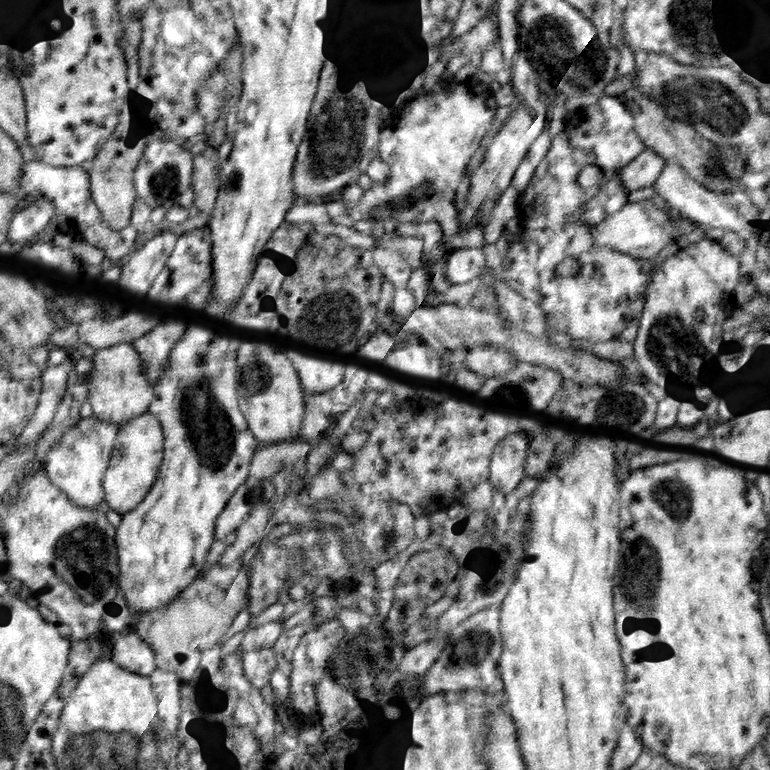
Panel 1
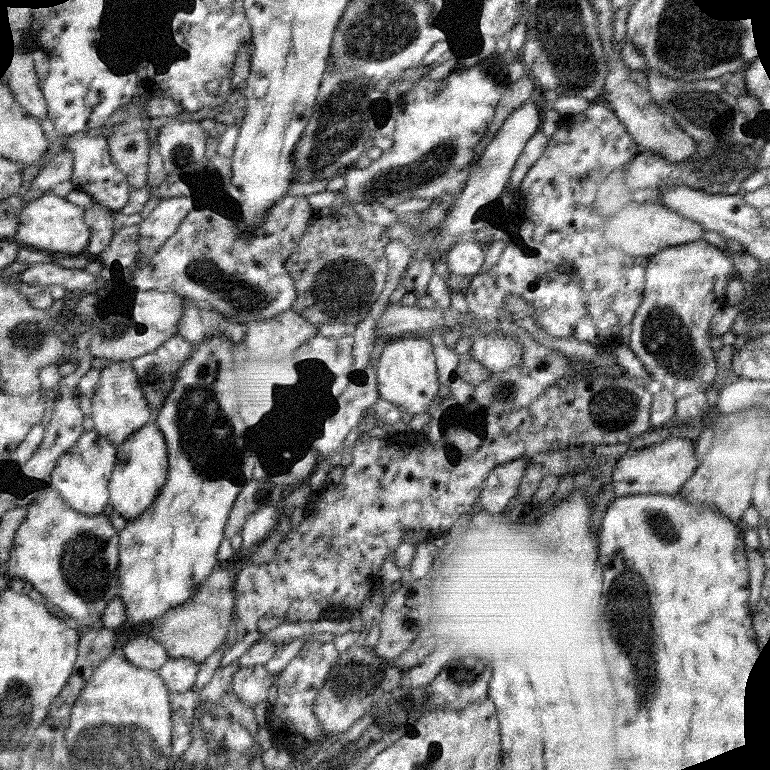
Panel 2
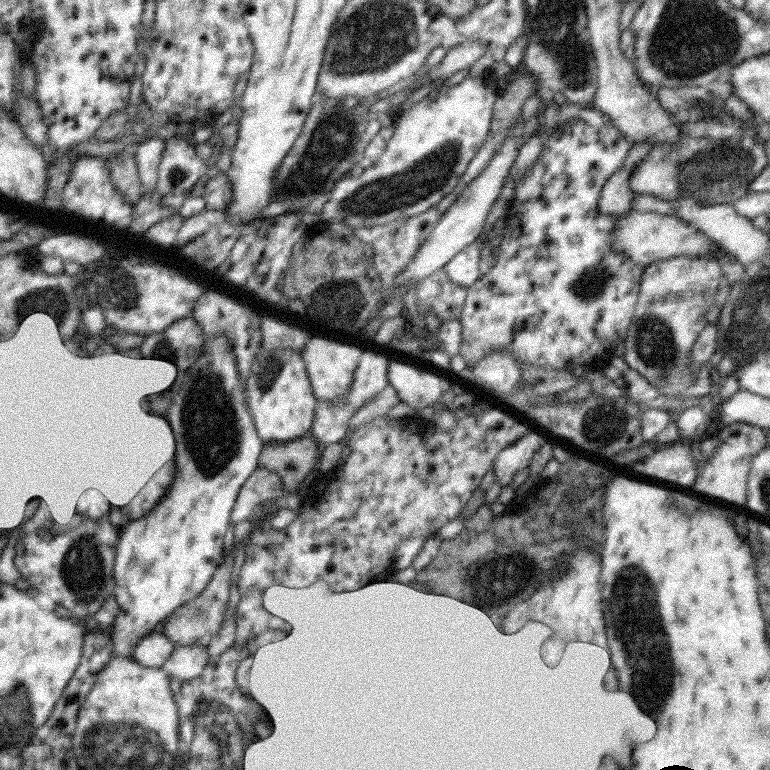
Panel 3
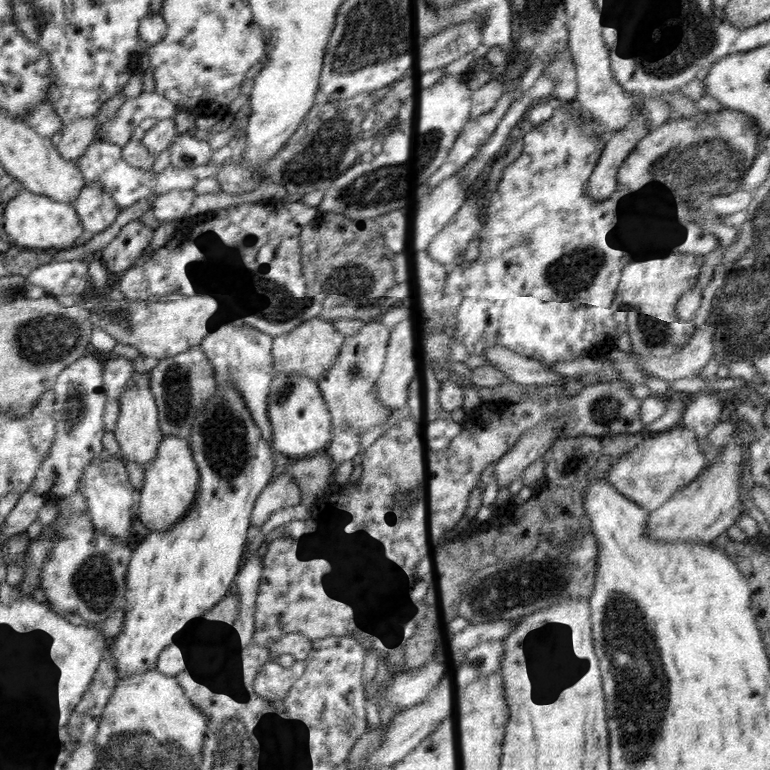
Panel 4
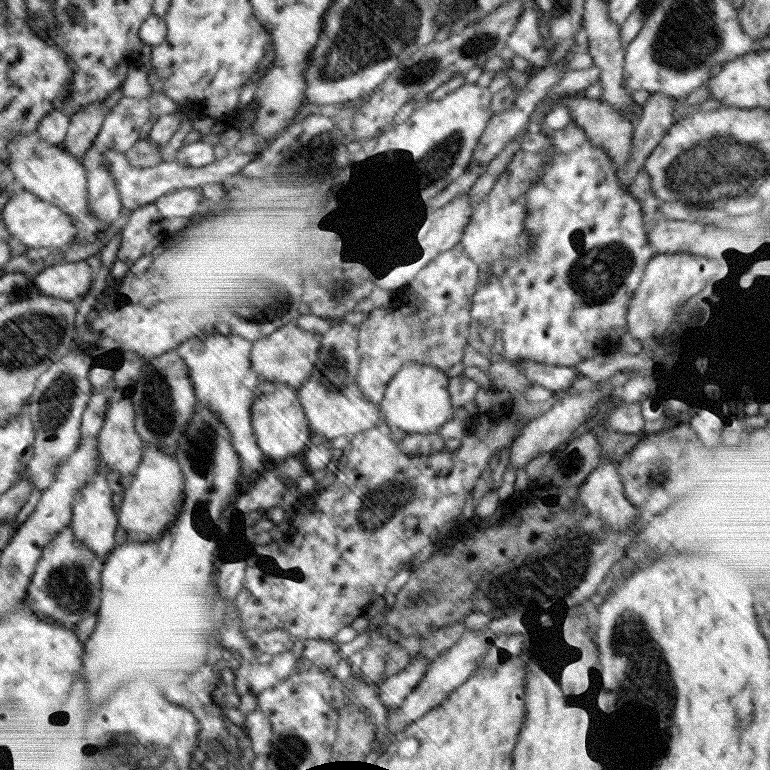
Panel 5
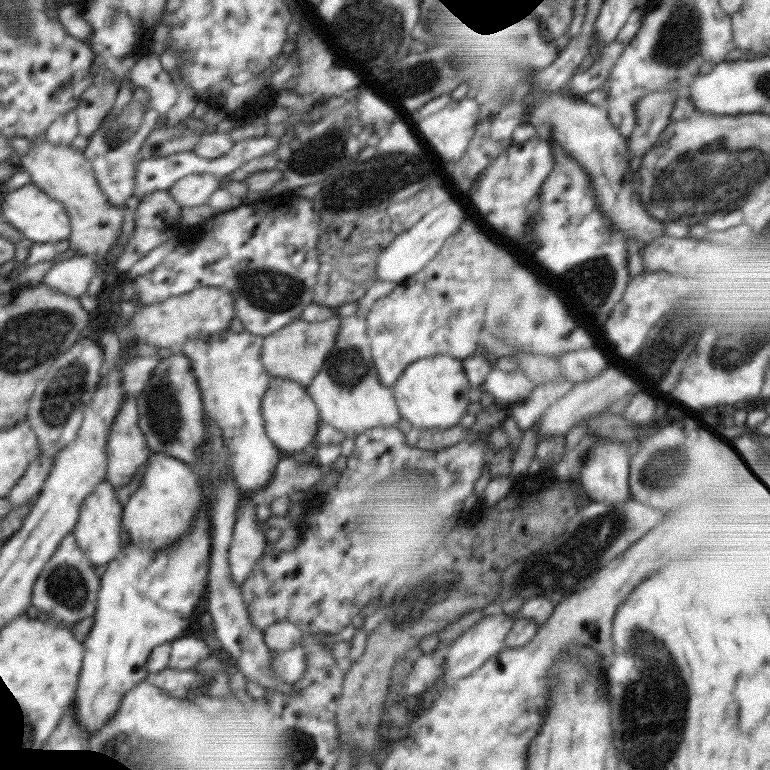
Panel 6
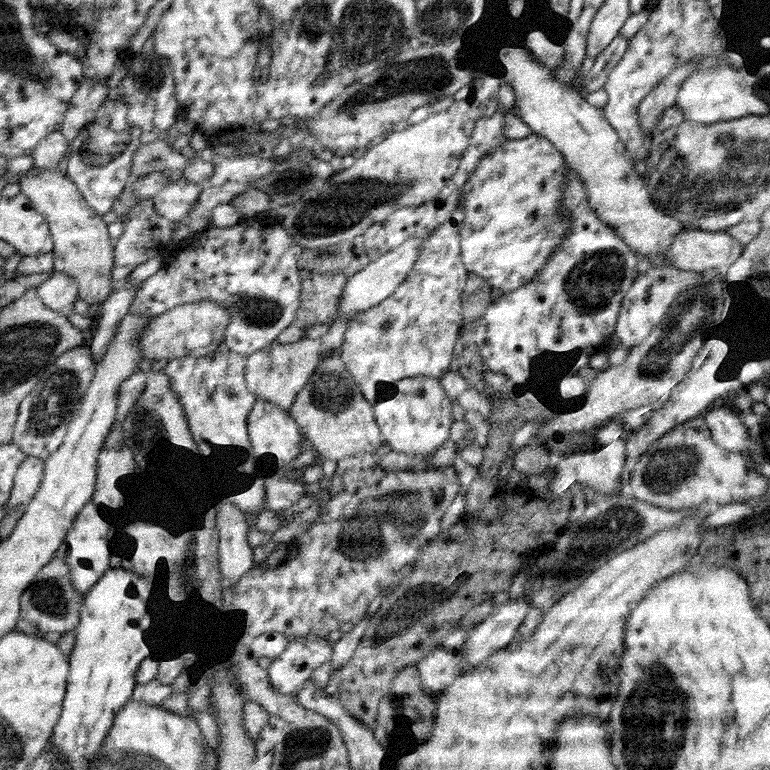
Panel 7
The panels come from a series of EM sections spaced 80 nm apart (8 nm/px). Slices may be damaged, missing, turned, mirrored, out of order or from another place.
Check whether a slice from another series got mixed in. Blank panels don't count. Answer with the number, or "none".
none

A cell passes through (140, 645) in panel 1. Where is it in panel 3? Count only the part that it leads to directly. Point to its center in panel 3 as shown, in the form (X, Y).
(152, 651)

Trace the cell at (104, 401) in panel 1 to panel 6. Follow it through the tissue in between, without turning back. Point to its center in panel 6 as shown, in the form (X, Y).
(128, 448)

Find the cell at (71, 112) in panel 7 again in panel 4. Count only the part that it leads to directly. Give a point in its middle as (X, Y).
(76, 137)

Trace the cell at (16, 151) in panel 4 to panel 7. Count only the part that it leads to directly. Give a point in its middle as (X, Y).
(83, 248)

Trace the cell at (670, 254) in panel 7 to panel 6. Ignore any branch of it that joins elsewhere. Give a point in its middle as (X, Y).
(686, 257)

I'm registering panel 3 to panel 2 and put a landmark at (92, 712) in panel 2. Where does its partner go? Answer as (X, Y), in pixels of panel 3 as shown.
(94, 707)

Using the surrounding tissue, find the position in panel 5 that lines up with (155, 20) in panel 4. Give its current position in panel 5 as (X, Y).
(155, 21)

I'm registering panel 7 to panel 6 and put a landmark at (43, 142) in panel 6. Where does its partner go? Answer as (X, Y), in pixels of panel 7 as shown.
(27, 156)

